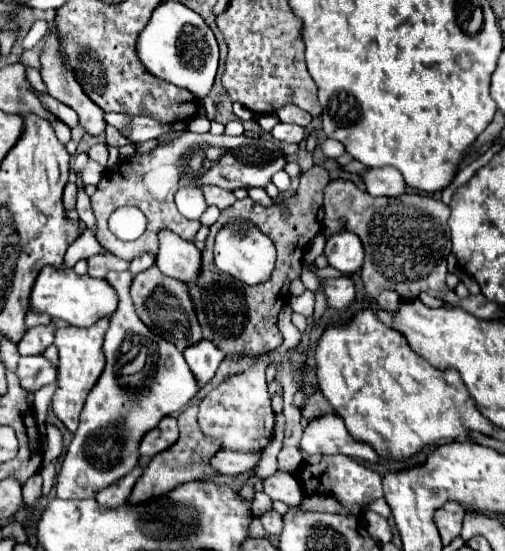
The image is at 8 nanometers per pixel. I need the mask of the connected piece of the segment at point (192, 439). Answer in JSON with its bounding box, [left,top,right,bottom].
[127,406,221,504]

